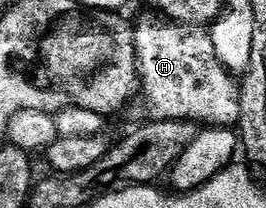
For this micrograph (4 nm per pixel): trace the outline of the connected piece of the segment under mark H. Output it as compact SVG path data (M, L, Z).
M160 20L164 22L144 22L139 27L135 27L134 33L136 36L136 63L140 69L140 89L142 91L142 99L148 105L149 119L157 122L165 122L166 120L178 120L179 122L195 122L201 127L227 127L236 128L240 124L240 86L237 79L233 75L229 74L228 70L220 61L214 50L214 44L212 43L212 35L208 32L193 32L191 29L185 28L180 24L173 24L168 20Z

